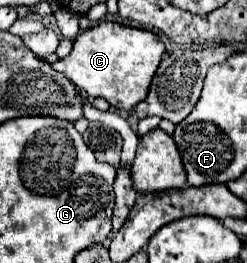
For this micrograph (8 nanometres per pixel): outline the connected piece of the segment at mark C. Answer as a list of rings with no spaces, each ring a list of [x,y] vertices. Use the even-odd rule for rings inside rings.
[[[101,21],[95,27],[81,31],[71,53],[65,59],[55,61],[53,69],[61,71],[89,97],[103,97],[111,107],[129,111],[147,97],[151,79],[161,63],[163,53],[165,45],[155,33],[113,21]]]

